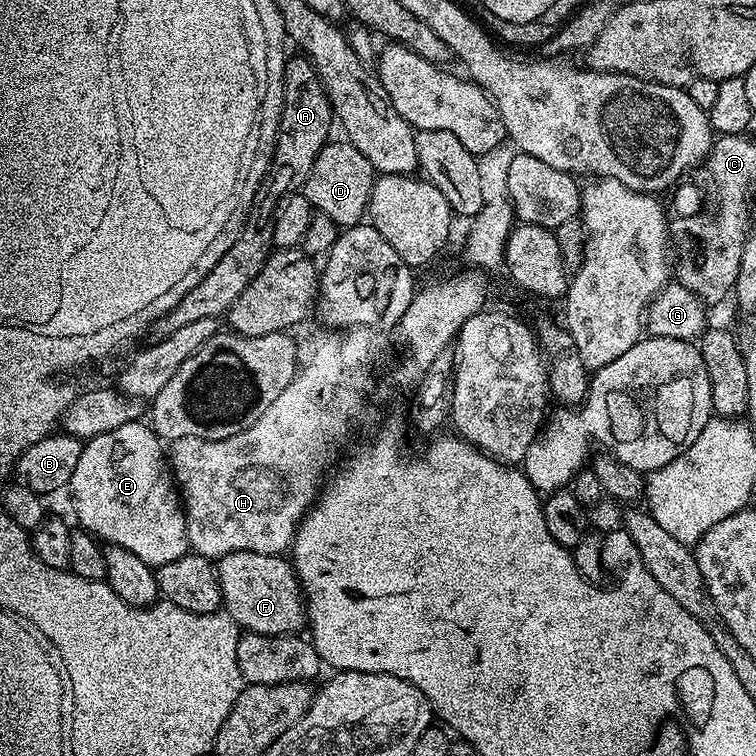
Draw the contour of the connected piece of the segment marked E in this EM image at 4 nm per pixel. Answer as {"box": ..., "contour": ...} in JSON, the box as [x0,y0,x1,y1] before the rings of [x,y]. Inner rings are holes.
{"box":[70,422,188,570],"contour":[[[137,422],[118,426],[110,434],[98,434],[84,444],[78,466],[74,469],[70,491],[76,503],[79,527],[92,533],[104,544],[117,544],[130,554],[138,554],[154,570],[174,558],[182,558],[188,551],[188,519],[184,516],[184,506],[180,493],[172,479],[165,445],[147,423]]]}

